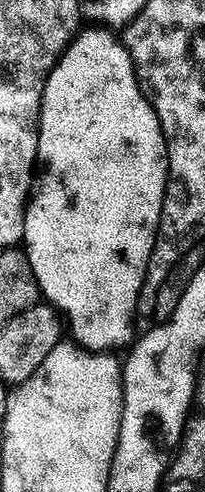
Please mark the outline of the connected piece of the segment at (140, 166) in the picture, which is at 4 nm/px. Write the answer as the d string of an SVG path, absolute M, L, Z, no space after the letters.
M94 27L98 29L86 29L83 28L79 32L78 36L71 42L69 48L62 53L62 58L54 65L54 69L46 77L45 93L42 96L42 114L38 117L38 161L40 162L40 172L36 177L36 184L32 189L32 196L29 198L26 207L26 218L24 219L24 231L22 232L21 244L24 246L24 252L28 263L32 267L32 271L36 275L38 280L39 294L49 304L53 305L59 312L65 313L68 320L68 329L72 334L73 340L79 344L85 345L87 348L92 348L96 351L118 351L118 348L129 346L131 342L135 340L136 332L134 333L134 317L138 313L138 296L142 290L142 284L144 283L144 275L146 274L146 268L148 267L148 259L152 255L152 247L156 243L158 238L158 224L160 223L160 215L162 214L162 200L164 199L164 191L166 190L166 140L162 134L162 124L158 118L158 112L154 110L154 106L146 97L146 94L141 85L138 84L138 77L134 74L134 64L132 59L128 55L125 44L121 40L118 41L113 32L106 27Z

